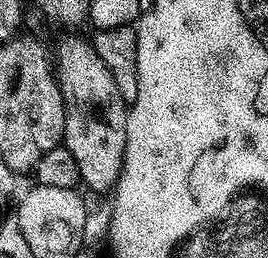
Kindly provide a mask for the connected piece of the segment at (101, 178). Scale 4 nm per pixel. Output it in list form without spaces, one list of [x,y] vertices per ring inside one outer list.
[[[70,34],[59,44],[56,77],[66,102],[64,145],[76,160],[81,185],[98,194],[113,191],[122,170],[128,103],[123,100],[108,64],[100,60],[89,37],[77,38]]]

